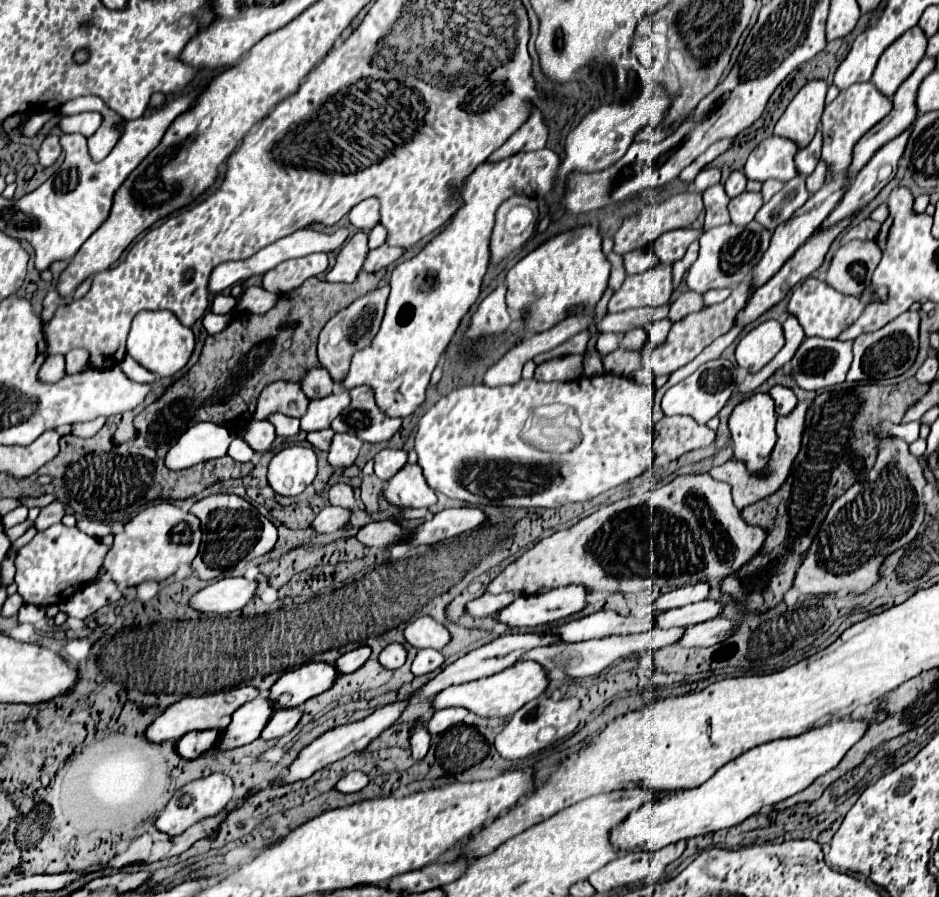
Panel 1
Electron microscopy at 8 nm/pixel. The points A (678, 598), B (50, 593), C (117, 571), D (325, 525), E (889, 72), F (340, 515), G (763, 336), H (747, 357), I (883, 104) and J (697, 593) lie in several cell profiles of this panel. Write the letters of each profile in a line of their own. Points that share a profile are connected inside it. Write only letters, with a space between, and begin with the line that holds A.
A J
B
C
D F
E
G H
I

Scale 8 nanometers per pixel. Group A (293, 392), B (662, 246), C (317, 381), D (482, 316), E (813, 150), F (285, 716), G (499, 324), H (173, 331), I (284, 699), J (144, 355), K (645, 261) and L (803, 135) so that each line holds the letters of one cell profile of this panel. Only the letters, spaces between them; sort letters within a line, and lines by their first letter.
A
B
C
D G
E
F
H J
I
K
L

